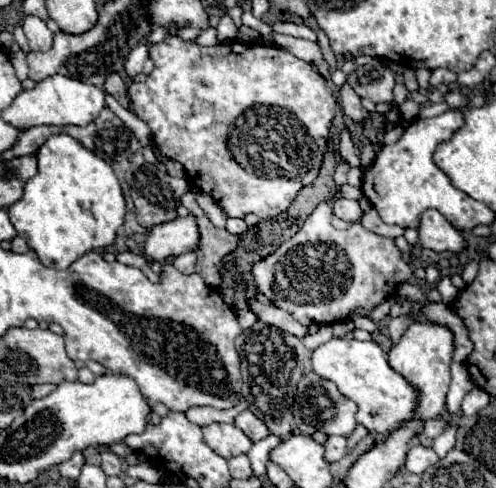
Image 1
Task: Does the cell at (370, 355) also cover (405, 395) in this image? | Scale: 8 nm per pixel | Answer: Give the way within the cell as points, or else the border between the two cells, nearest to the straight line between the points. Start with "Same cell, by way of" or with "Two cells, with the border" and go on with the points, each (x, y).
Same cell, by way of (381, 377)

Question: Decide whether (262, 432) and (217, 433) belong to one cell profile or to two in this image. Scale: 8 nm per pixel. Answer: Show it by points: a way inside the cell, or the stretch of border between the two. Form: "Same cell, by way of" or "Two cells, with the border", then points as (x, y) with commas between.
Two cells, with the border (233, 423), (235, 424), (235, 426), (237, 426), (237, 428), (243, 430), (243, 432), (245, 432), (245, 434), (254, 443)

